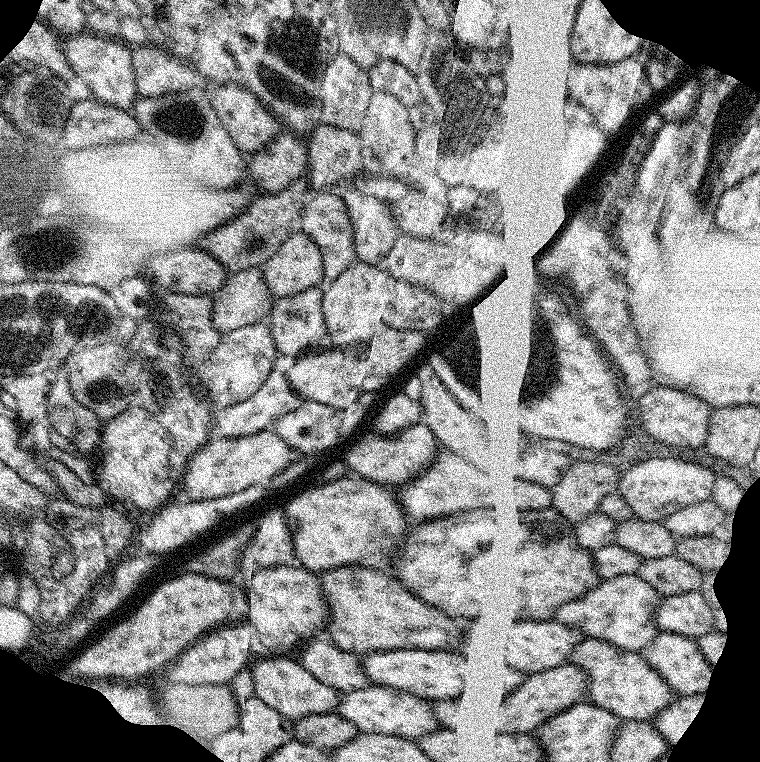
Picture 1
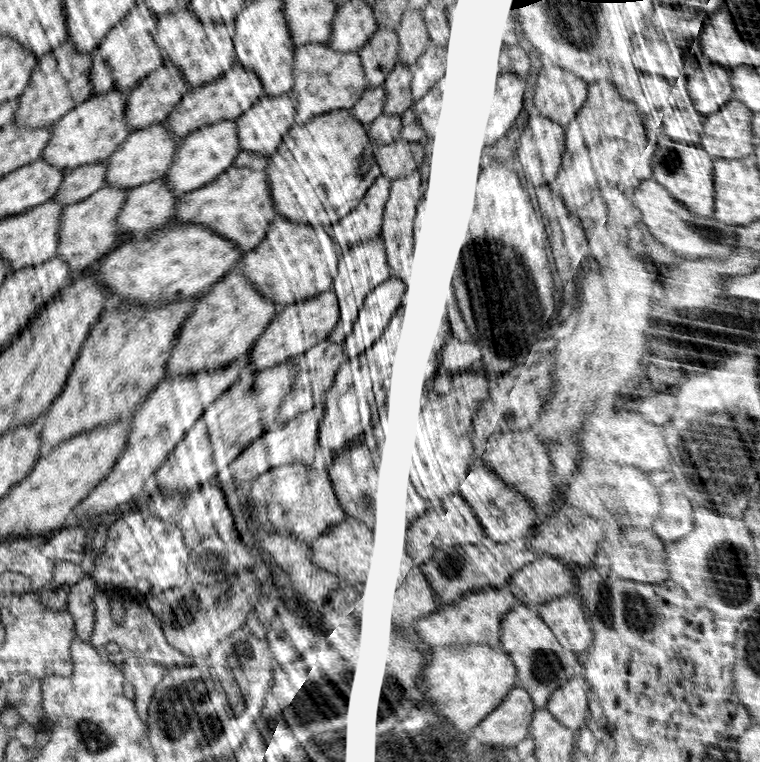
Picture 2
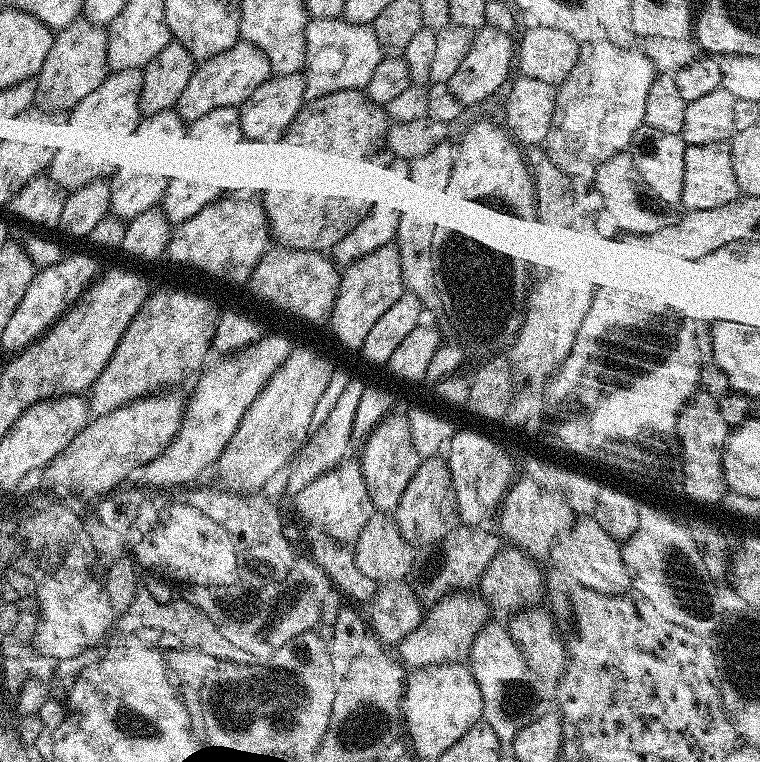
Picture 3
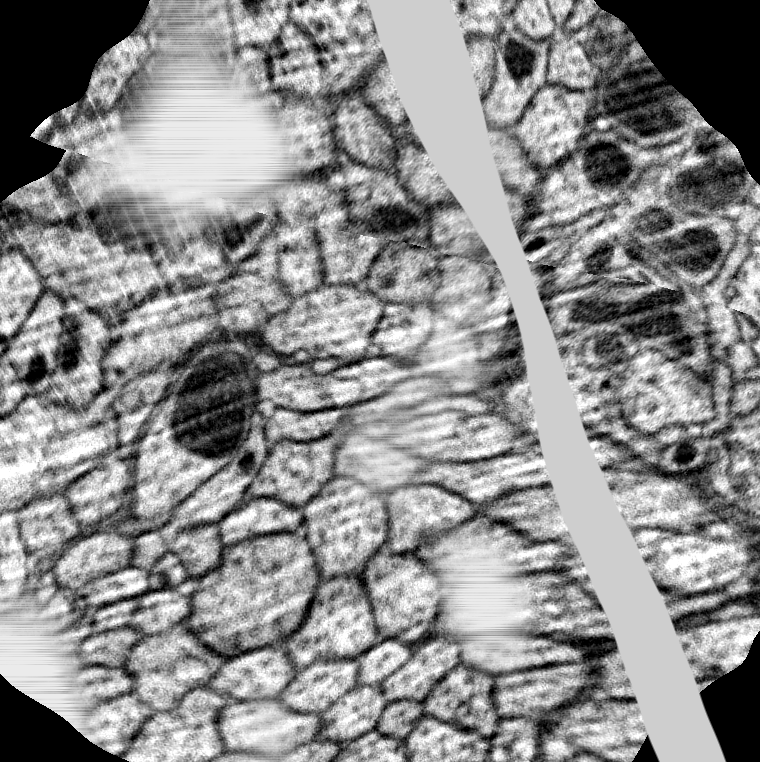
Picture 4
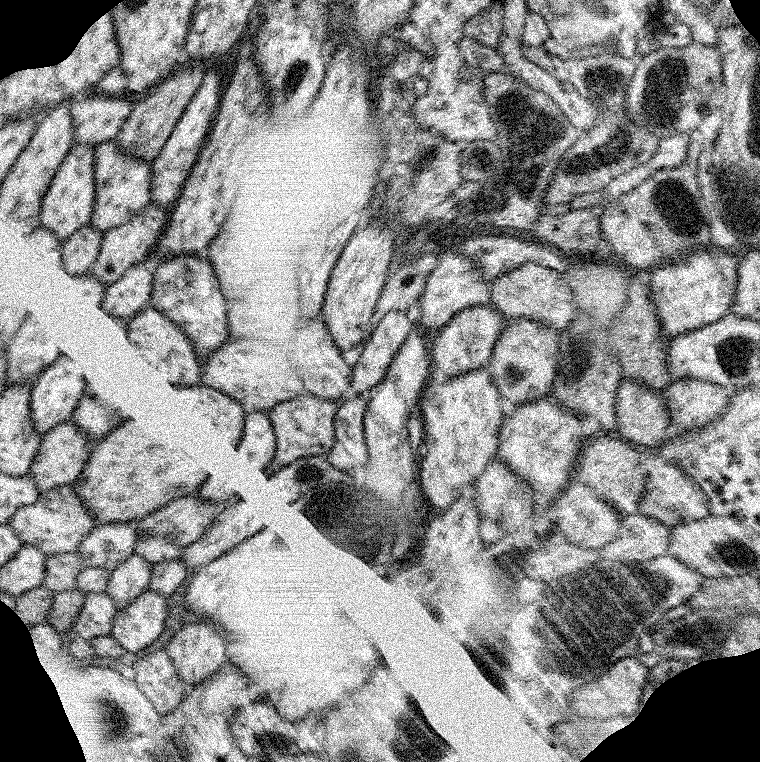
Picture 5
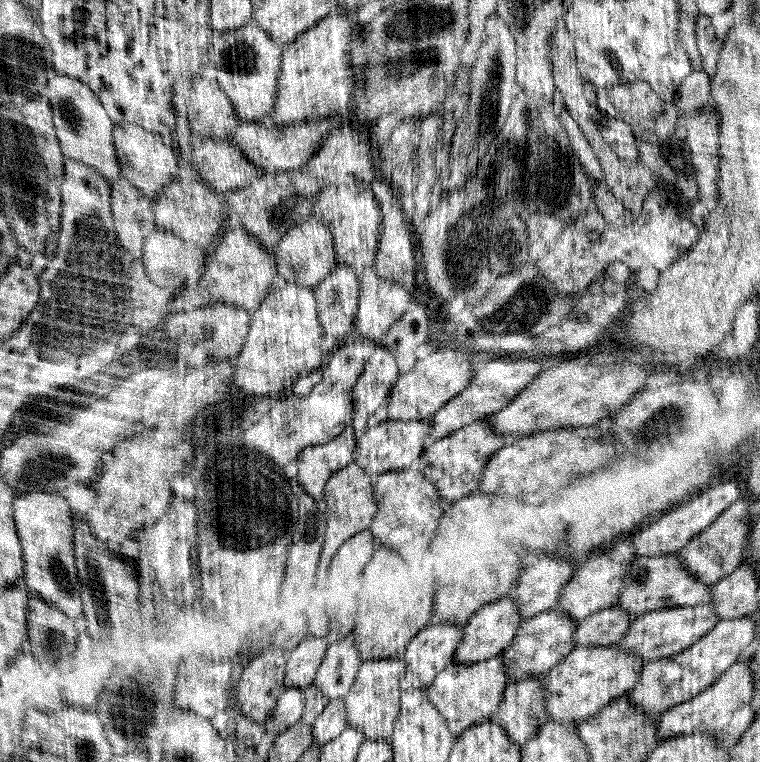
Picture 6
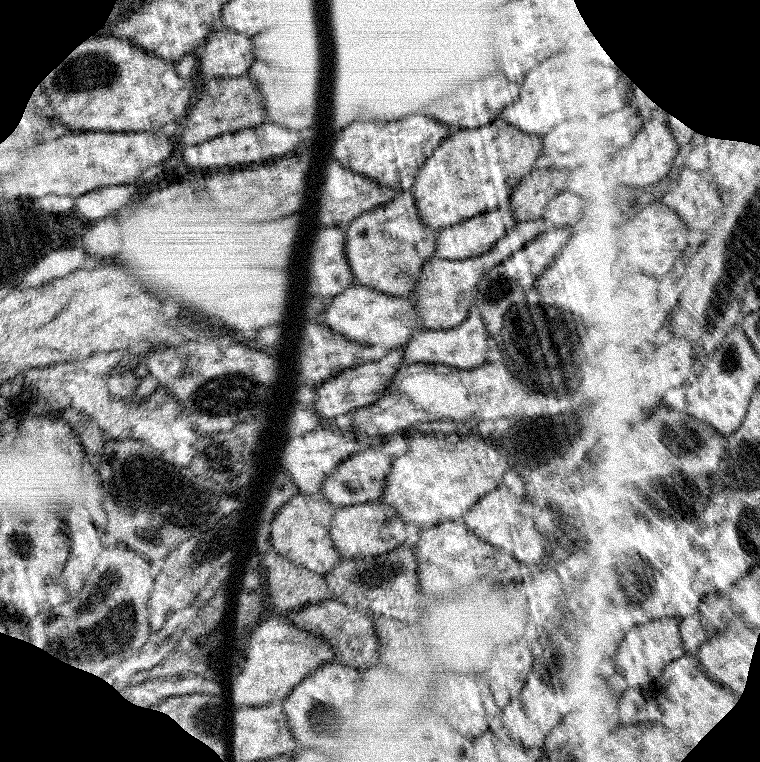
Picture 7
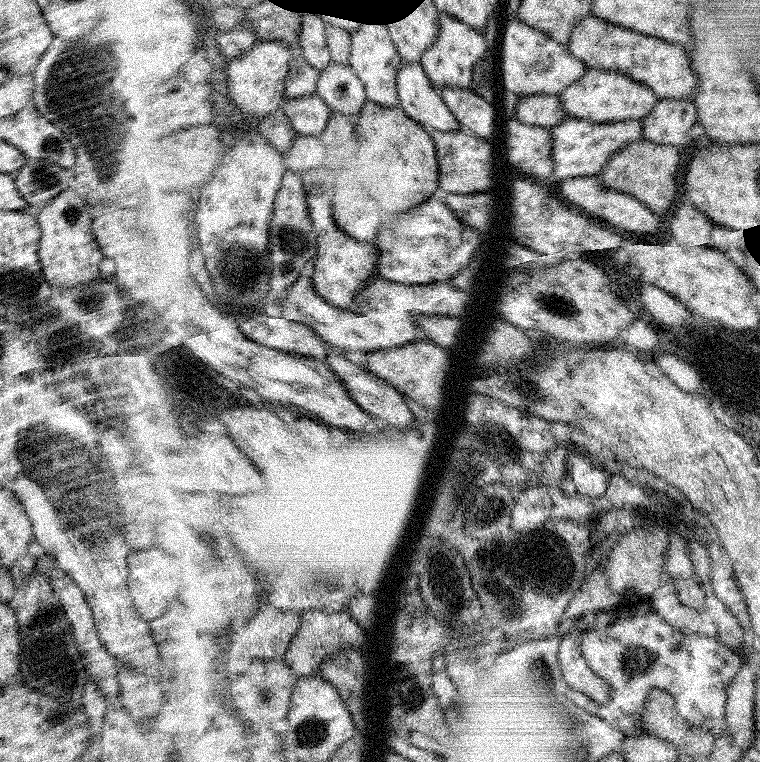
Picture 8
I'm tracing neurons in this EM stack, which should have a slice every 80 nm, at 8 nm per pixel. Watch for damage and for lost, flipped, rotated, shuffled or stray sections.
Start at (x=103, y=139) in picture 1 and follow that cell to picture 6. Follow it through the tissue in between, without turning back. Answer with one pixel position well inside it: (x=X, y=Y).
(x=291, y=9)

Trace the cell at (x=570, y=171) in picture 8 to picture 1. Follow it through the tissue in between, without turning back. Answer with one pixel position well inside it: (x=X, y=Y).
(x=253, y=732)

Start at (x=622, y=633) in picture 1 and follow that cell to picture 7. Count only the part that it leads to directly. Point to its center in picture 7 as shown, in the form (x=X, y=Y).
(x=556, y=91)

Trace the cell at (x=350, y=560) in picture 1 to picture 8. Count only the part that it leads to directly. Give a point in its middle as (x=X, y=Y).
(x=426, y=247)

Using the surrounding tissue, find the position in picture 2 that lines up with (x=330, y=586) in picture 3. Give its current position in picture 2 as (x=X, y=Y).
(x=284, y=572)

